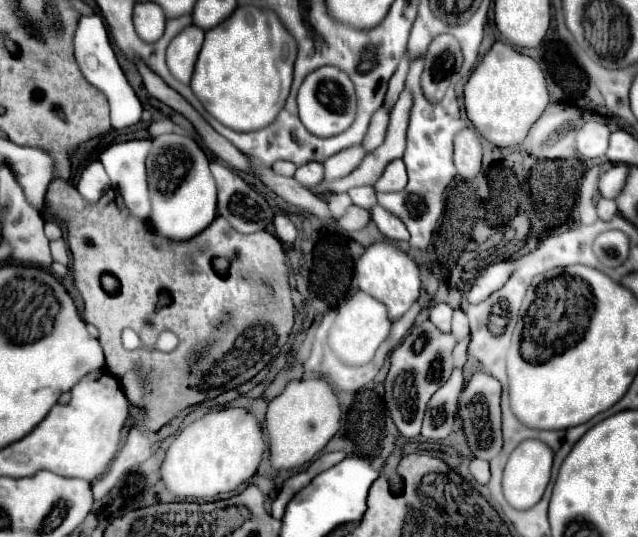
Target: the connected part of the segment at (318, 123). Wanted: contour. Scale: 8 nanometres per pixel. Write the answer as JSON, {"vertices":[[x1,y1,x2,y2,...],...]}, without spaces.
{"vertices":[[320,67,312,71,298,91,298,115,304,127,318,137,332,137,346,131,356,117,354,83,338,67]]}

